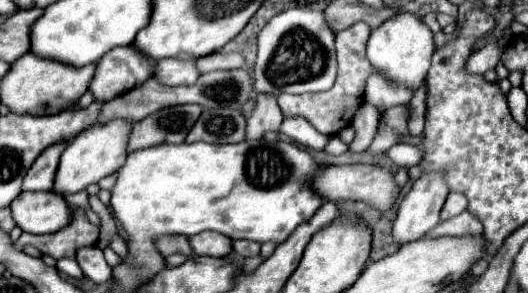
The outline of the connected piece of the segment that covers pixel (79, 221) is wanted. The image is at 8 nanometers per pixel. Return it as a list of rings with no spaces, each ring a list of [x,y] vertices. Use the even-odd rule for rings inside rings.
[[[78,210],[72,222],[54,234],[44,234],[44,236],[34,236],[22,232],[18,238],[16,246],[24,248],[24,244],[36,246],[42,254],[50,254],[52,258],[74,258],[76,250],[80,246],[94,246],[98,242],[100,230],[88,222],[84,210]]]

